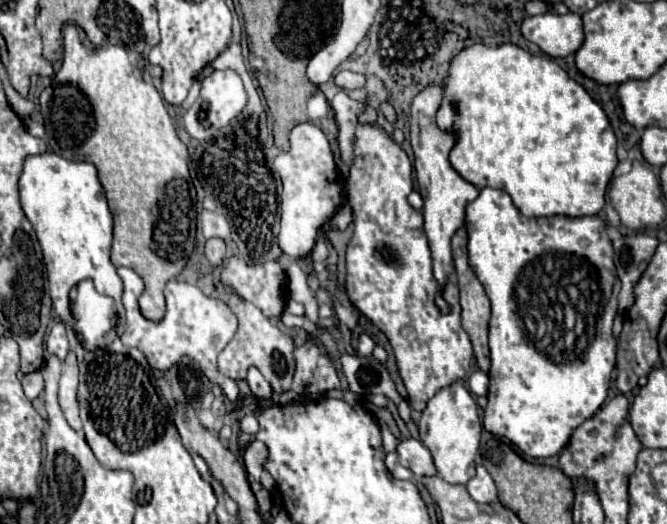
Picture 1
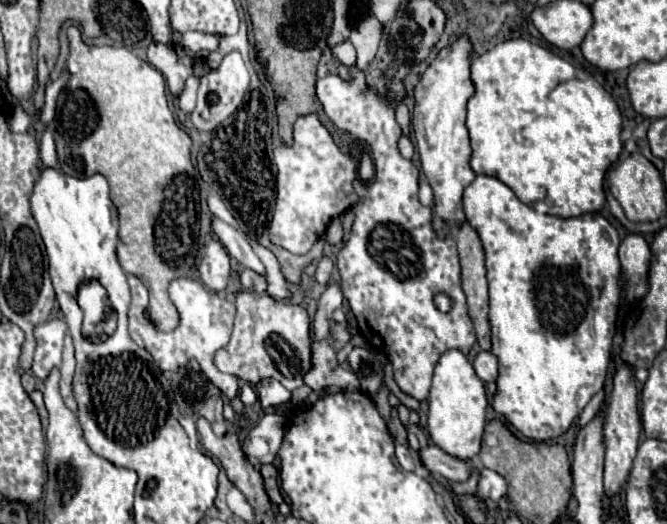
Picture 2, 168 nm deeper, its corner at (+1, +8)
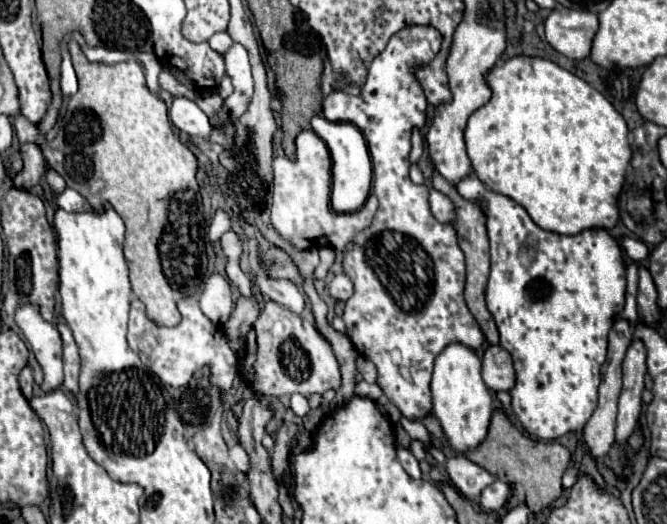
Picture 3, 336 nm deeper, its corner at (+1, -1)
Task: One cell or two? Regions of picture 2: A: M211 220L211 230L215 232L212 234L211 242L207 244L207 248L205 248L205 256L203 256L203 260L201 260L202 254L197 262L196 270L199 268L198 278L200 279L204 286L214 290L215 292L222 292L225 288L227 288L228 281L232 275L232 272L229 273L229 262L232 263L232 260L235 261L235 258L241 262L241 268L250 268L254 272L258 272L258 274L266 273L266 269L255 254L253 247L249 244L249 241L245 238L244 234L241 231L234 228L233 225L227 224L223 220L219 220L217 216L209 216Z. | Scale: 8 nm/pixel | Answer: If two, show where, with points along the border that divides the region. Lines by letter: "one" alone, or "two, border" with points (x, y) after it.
A: two, border (212, 237), (215, 237), (220, 242), (231, 260)

